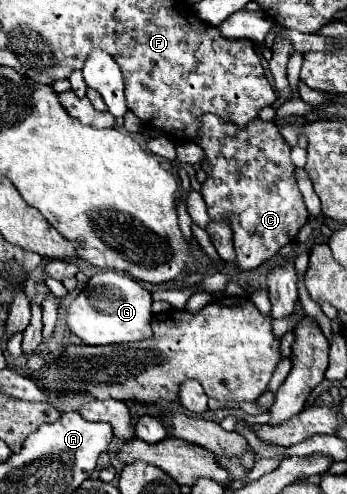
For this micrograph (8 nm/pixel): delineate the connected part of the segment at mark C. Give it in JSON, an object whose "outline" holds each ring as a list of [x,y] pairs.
{"outline":[[[212,114],[202,118],[198,146],[202,146],[206,152],[206,160],[202,168],[208,172],[208,180],[202,184],[202,196],[208,206],[208,214],[212,220],[228,218],[232,224],[236,272],[254,270],[264,260],[272,258],[282,246],[290,244],[298,236],[300,228],[308,222],[308,210],[294,178],[294,164],[286,152],[290,150],[290,146],[286,144],[286,140],[282,138],[274,122],[254,120],[246,128],[236,128],[234,124],[220,120],[218,116],[212,116]]]}

